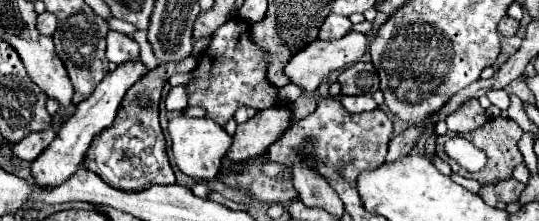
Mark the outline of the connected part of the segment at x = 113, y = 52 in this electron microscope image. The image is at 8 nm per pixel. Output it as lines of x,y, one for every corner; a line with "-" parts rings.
110,30
106,40
108,40
106,56
108,56
108,60
112,64
122,64
122,62
138,58
138,44
130,36

